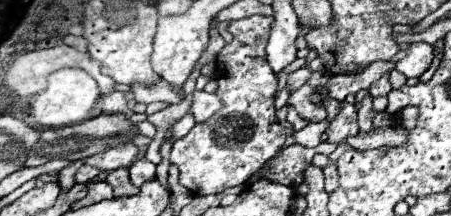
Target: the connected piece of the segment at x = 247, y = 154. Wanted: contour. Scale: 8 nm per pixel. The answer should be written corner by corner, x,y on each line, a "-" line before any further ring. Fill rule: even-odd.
248,16
228,24
234,36
218,54
218,98
224,108
206,124
194,126
184,138
176,140
170,150
170,164
180,170
180,184
196,195
220,194
228,188
242,186
246,180
276,156
284,144
280,124
274,122
274,94
278,78
266,62
266,42
272,16

